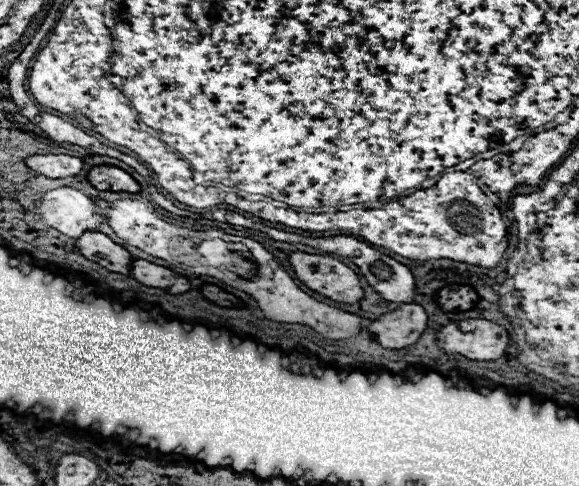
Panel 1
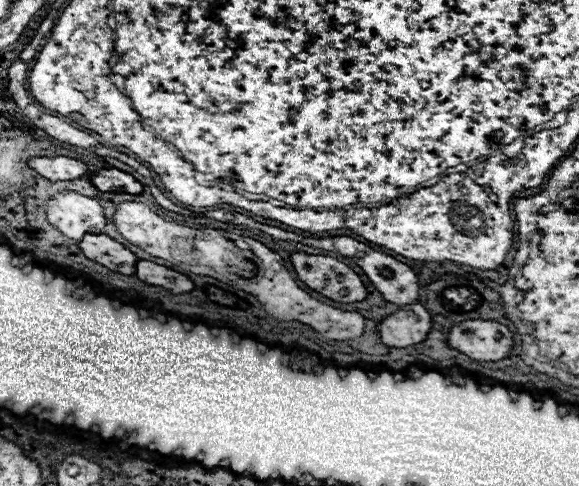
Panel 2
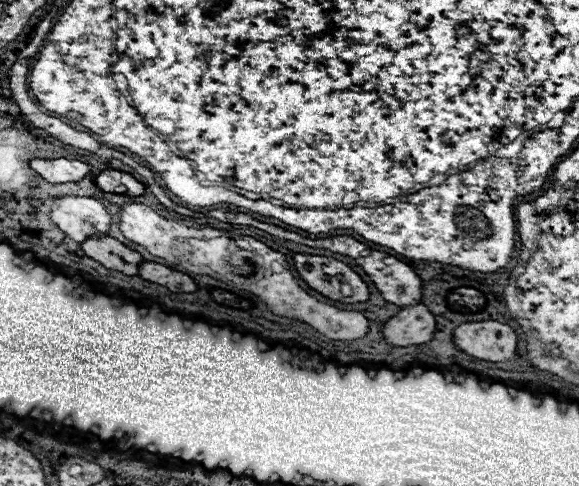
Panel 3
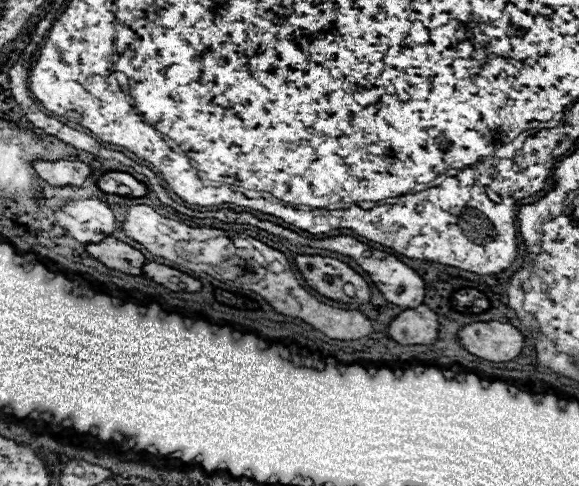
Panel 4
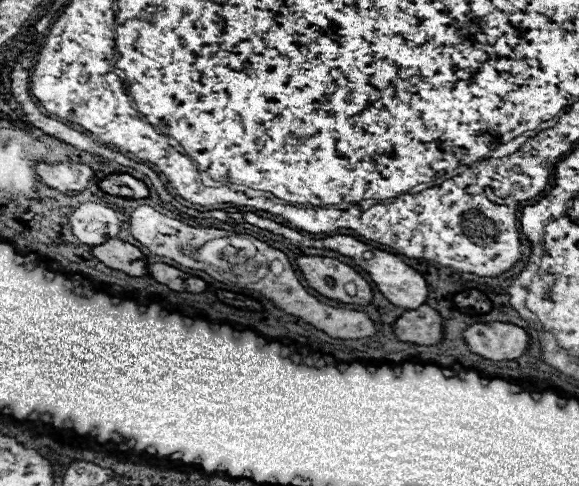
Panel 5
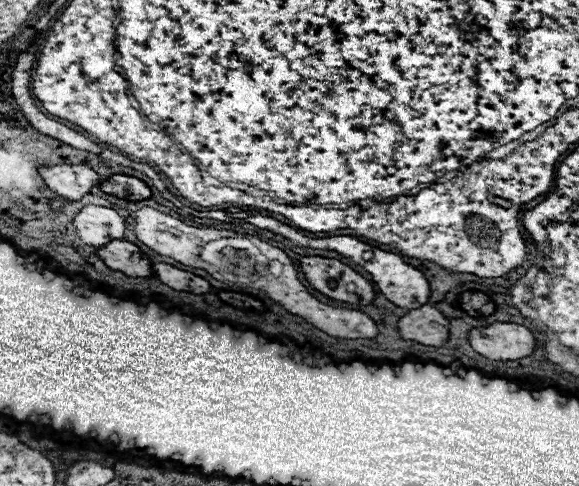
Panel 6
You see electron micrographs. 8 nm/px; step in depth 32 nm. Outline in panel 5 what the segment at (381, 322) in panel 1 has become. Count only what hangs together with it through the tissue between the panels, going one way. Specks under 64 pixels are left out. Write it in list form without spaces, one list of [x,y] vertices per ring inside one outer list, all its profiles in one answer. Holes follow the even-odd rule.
[[[422,304],[416,310],[406,310],[396,320],[394,334],[402,342],[434,346],[444,340],[444,320],[434,308]]]

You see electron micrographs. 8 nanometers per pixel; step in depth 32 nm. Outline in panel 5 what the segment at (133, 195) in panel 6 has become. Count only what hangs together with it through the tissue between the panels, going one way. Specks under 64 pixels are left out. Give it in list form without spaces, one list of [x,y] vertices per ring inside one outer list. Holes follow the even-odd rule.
[[[110,174],[98,182],[100,190],[112,196],[124,196],[124,198],[146,198],[150,194],[148,186],[142,180],[132,178],[130,174]]]

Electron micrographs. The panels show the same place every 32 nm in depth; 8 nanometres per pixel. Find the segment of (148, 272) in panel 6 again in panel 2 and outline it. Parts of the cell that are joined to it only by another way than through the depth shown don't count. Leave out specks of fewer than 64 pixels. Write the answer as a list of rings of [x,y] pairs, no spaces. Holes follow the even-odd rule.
[[[106,234],[84,236],[78,246],[86,254],[86,258],[100,262],[102,266],[106,266],[114,272],[120,272],[120,274],[126,274],[126,276],[136,272],[136,262],[140,258]]]

